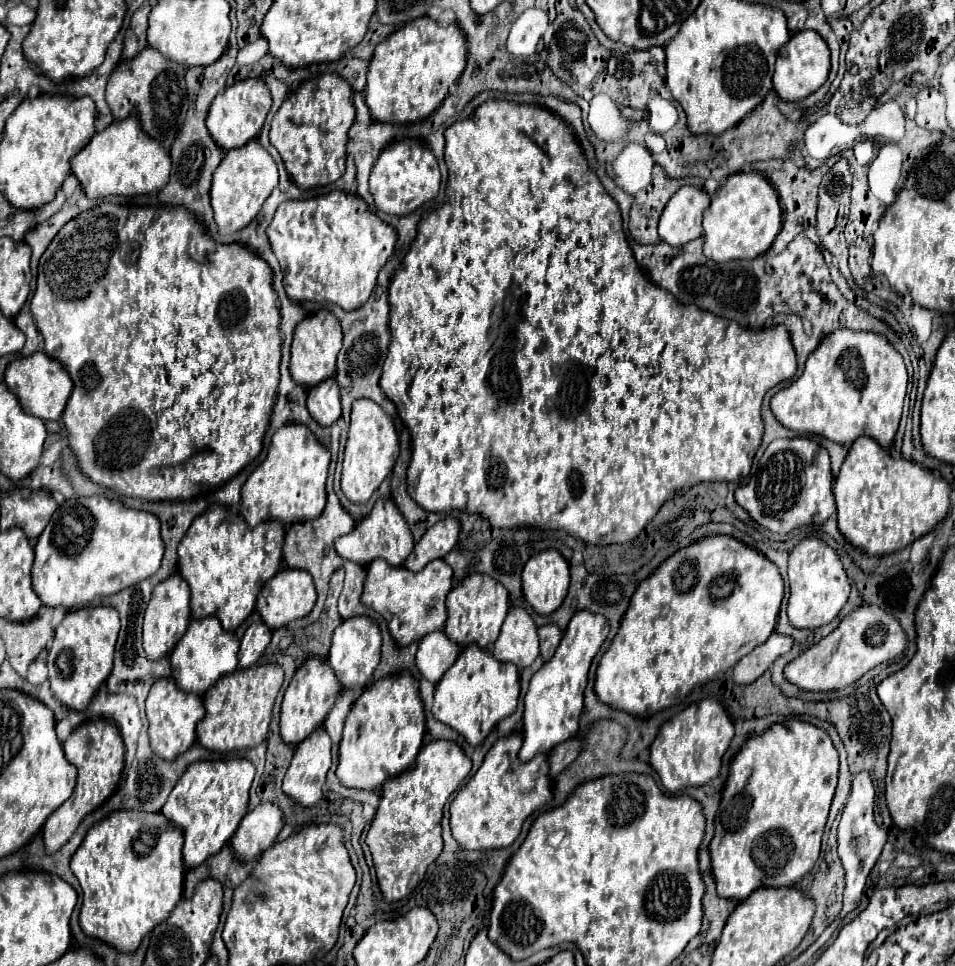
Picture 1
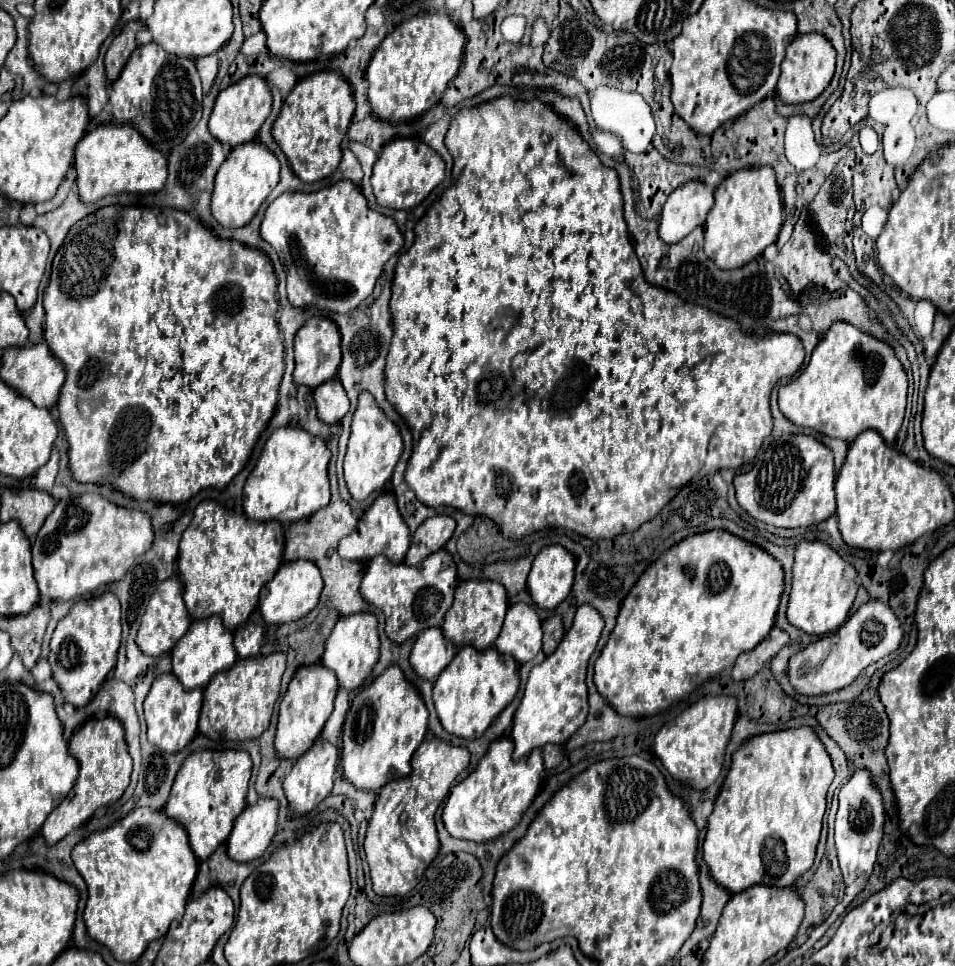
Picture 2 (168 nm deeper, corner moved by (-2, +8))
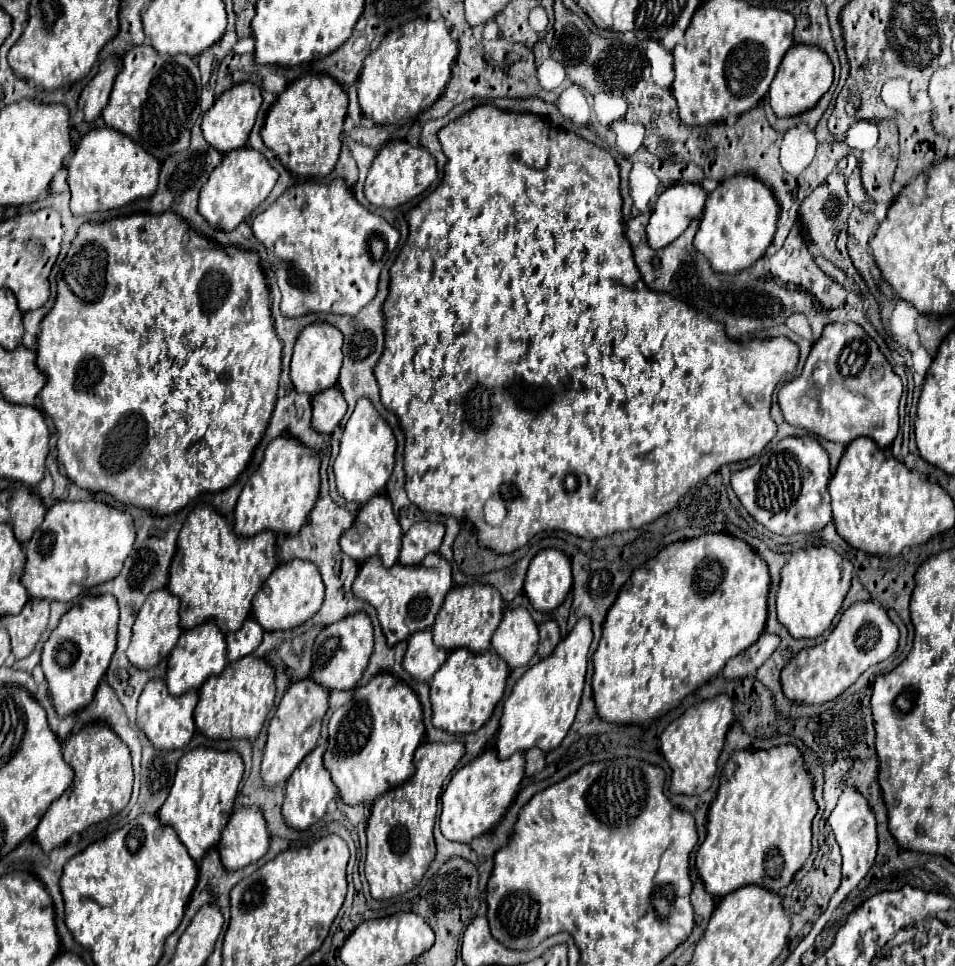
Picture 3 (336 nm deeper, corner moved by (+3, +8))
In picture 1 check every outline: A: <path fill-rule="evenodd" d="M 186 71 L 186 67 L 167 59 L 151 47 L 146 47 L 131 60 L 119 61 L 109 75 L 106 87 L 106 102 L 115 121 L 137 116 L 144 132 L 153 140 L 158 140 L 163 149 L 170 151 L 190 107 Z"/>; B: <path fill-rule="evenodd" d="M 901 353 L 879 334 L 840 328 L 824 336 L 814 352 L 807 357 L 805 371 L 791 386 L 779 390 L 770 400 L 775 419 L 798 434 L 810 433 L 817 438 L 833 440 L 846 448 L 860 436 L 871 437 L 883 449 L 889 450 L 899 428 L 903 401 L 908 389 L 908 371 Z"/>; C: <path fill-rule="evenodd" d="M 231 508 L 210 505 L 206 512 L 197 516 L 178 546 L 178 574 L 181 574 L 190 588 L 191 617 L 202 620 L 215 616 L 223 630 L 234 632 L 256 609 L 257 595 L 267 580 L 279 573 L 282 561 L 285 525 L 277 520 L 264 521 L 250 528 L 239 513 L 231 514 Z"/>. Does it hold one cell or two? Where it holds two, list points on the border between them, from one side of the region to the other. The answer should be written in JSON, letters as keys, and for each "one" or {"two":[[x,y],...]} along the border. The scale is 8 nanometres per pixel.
{"A":"one","B":"one","C":"one"}

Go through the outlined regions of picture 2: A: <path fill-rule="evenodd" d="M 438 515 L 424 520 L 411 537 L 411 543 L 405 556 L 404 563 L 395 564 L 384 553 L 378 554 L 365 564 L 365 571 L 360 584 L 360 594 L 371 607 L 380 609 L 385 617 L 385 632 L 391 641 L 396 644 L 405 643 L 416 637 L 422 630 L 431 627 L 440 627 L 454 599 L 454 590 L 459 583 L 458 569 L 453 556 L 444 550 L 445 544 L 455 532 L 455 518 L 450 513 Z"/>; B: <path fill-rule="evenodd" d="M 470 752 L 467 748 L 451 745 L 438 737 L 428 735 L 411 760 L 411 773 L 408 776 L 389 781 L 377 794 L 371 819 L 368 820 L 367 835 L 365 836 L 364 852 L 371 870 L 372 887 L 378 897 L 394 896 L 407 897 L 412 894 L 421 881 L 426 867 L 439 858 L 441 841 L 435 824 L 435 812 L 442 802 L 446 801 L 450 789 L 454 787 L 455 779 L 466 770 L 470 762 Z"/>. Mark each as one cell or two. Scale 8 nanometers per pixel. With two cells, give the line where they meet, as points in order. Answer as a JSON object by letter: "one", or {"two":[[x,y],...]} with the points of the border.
{"A":{"two":[[442,549],[430,553],[417,563],[403,563]]},"B":"one"}

